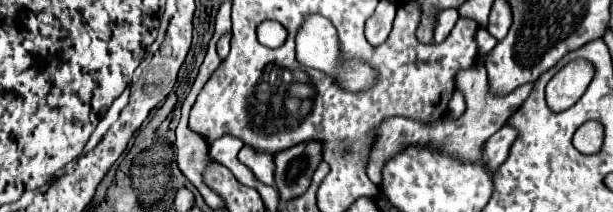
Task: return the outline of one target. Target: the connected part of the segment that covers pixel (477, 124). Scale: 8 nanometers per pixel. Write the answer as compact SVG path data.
M477 64L469 70L458 72L455 87L463 92L465 102L467 102L467 110L459 120L451 120L449 116L445 116L431 126L431 124L421 124L421 122L415 122L409 118L389 118L387 122L381 124L381 128L379 128L381 134L379 134L377 142L373 144L373 152L369 156L369 166L367 166L367 174L373 184L381 186L381 170L383 170L385 162L389 162L389 158L393 158L393 154L399 154L409 144L433 146L433 150L449 150L449 154L457 154L457 158L461 158L461 162L479 162L481 144L489 136L493 136L499 128L505 126L509 116L527 100L533 84L519 86L517 90L513 90L513 94L505 94L505 96L489 94L489 82L487 82L485 68L481 64Z

